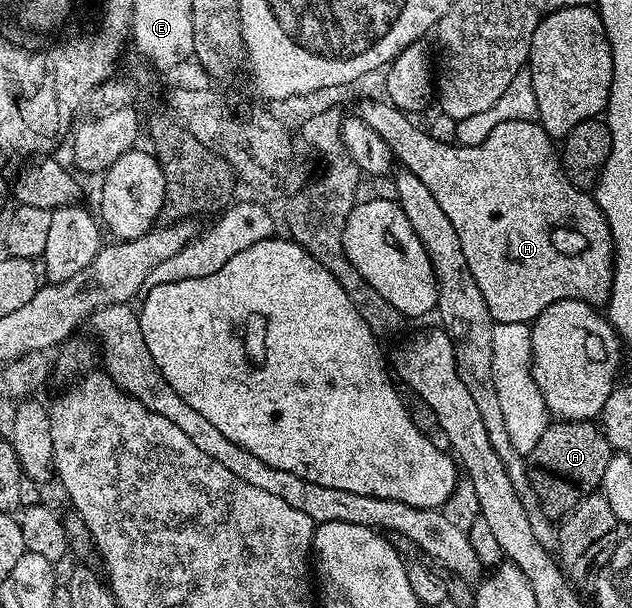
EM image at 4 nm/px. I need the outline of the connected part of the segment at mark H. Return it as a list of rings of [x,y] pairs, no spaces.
[[[388,100],[363,103],[359,110],[359,117],[371,128],[375,128],[375,132],[379,132],[379,136],[383,136],[386,144],[393,149],[394,159],[404,169],[415,172],[415,176],[419,176],[419,180],[423,180],[423,185],[431,192],[431,196],[435,196],[435,200],[439,200],[439,208],[443,208],[447,220],[451,220],[451,224],[455,224],[455,232],[459,232],[459,245],[463,248],[463,256],[467,256],[467,268],[471,268],[471,276],[475,276],[475,284],[479,284],[479,292],[483,292],[483,300],[487,300],[487,312],[491,312],[491,316],[497,322],[506,322],[514,327],[518,324],[532,323],[533,319],[539,316],[539,312],[543,312],[543,308],[568,298],[578,298],[580,302],[585,302],[594,308],[604,307],[608,303],[609,293],[614,286],[613,233],[609,230],[609,225],[599,208],[596,197],[592,193],[581,190],[575,184],[571,184],[571,180],[565,175],[565,169],[561,167],[561,155],[558,147],[555,145],[554,139],[549,137],[549,133],[541,127],[540,122],[507,120],[503,124],[499,124],[499,128],[495,128],[495,132],[491,132],[491,136],[487,136],[487,140],[483,140],[483,144],[478,146],[454,144],[452,146],[449,142],[440,142],[439,139],[424,134],[419,127],[413,126],[412,120],[409,119],[412,117],[406,111],[398,110]]]

